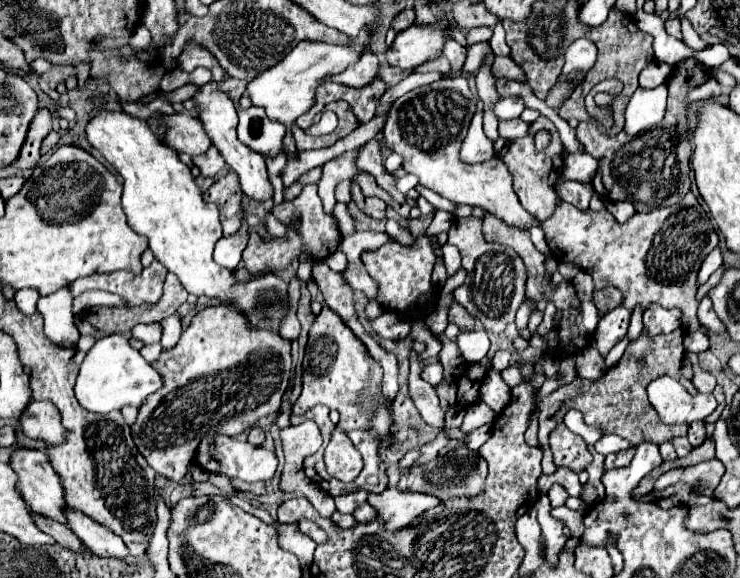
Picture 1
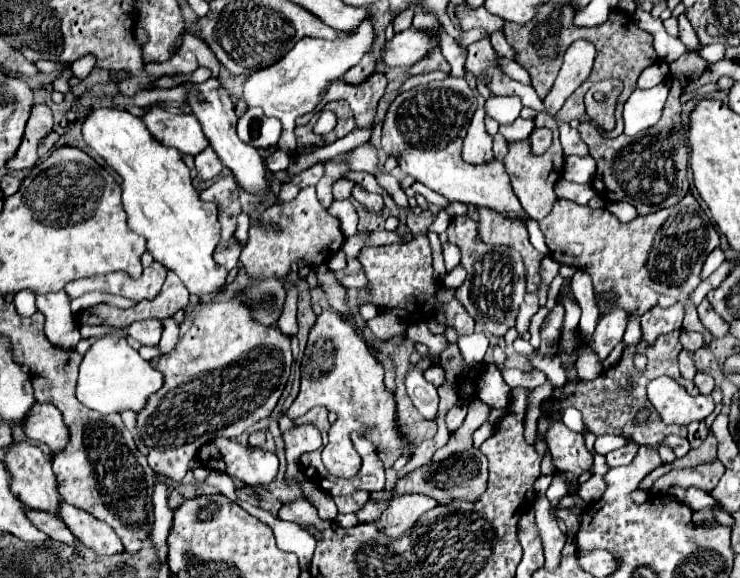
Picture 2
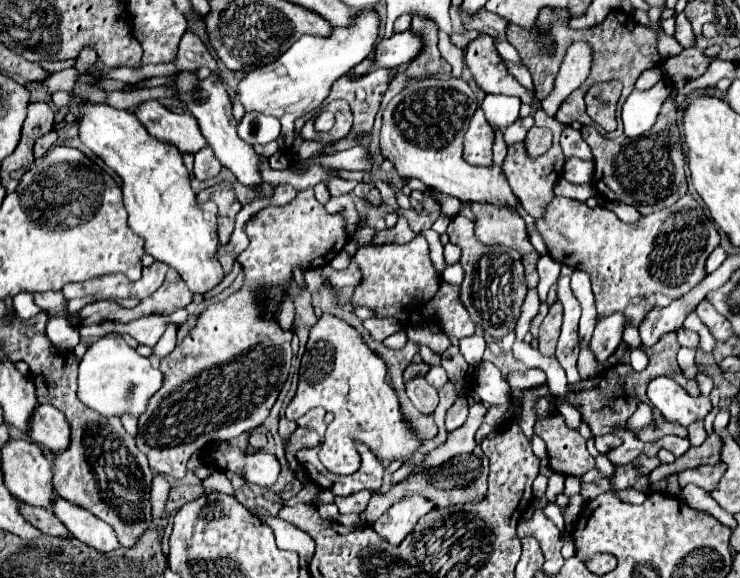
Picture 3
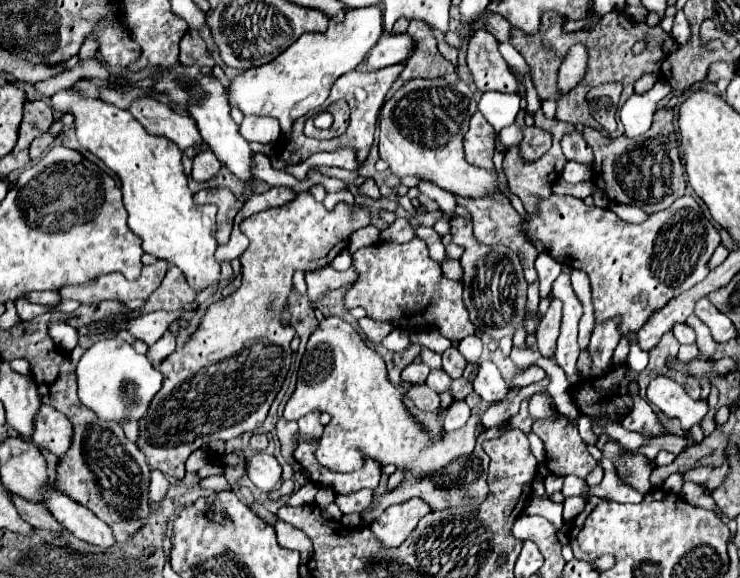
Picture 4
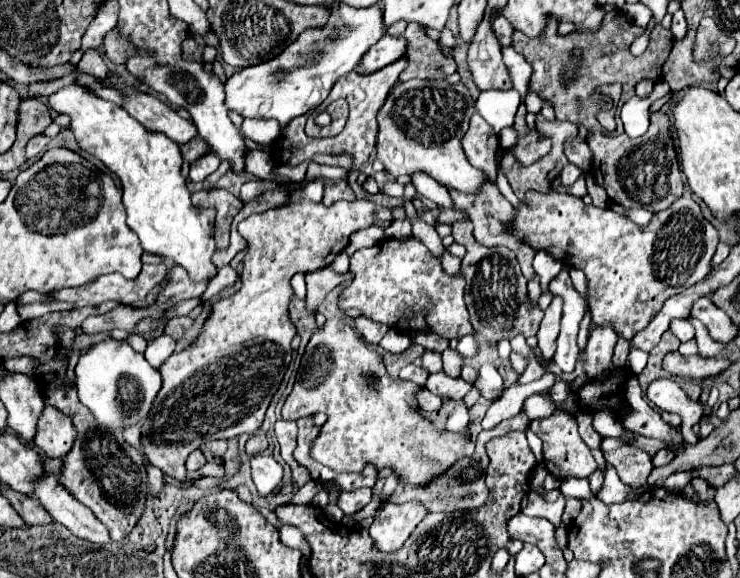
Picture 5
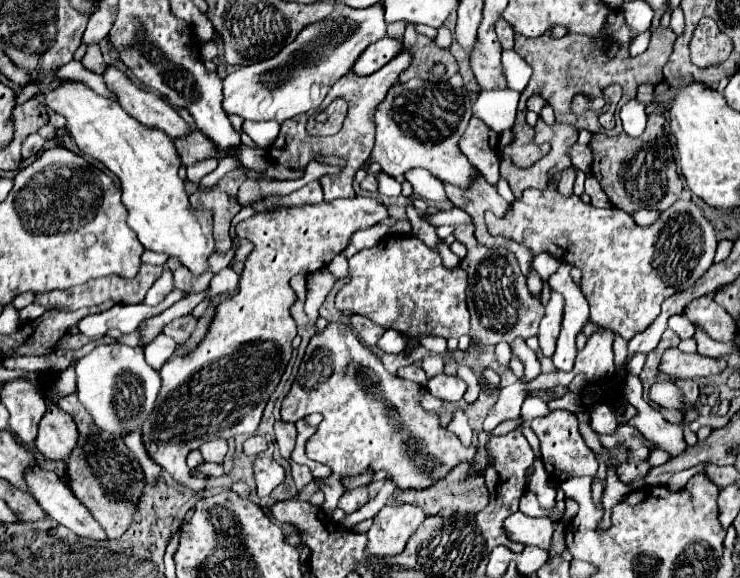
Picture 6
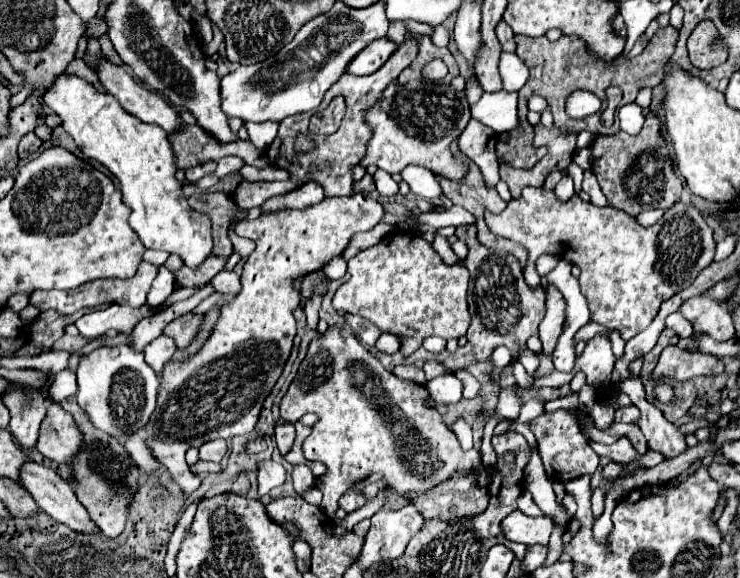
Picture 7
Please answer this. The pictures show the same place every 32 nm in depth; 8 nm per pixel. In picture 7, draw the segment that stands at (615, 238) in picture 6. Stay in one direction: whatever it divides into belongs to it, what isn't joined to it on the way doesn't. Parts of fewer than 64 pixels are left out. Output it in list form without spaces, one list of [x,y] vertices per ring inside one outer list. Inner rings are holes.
[[[524,188],[522,196],[518,200],[510,200],[508,206],[502,210],[502,214],[495,215],[487,211],[486,223],[497,236],[518,242],[528,250],[528,262],[523,276],[532,288],[540,285],[540,276],[535,268],[538,256],[564,254],[564,246],[566,250],[578,250],[582,256],[580,290],[588,300],[590,320],[604,324],[606,328],[618,330],[624,340],[630,340],[632,336],[642,332],[658,314],[660,304],[668,296],[674,296],[678,290],[692,284],[698,272],[714,260],[714,246],[716,246],[712,238],[712,228],[706,224],[700,212],[694,206],[686,206],[682,202],[676,202],[672,208],[668,208],[654,226],[644,228],[638,224],[634,216],[628,216],[626,212],[620,212],[618,208],[612,206],[598,208],[590,202],[584,202],[578,194],[574,194],[568,202],[560,202],[552,196],[552,190]]]

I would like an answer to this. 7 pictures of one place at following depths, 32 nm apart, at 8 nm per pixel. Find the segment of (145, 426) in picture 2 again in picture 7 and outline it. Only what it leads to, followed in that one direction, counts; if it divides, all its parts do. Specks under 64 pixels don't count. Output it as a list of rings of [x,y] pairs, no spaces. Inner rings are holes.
[[[354,194],[354,196],[332,196],[332,198],[324,198],[322,202],[318,202],[318,204],[314,204],[314,206],[308,206],[308,208],[304,208],[304,210],[280,210],[280,212],[272,212],[272,214],[260,214],[260,218],[256,218],[256,220],[252,220],[252,222],[238,222],[238,224],[236,224],[236,234],[238,234],[238,236],[244,236],[244,238],[250,238],[250,240],[256,242],[256,250],[248,256],[248,260],[246,260],[246,264],[244,264],[244,272],[242,272],[242,278],[240,278],[242,290],[240,290],[240,294],[238,294],[230,304],[222,306],[222,310],[220,310],[220,320],[218,320],[218,324],[216,324],[216,328],[214,328],[210,340],[202,346],[202,350],[200,350],[192,360],[180,362],[180,364],[178,364],[178,362],[166,364],[164,372],[160,374],[160,388],[158,388],[158,398],[156,398],[156,410],[152,412],[152,420],[148,422],[148,428],[144,428],[144,430],[146,430],[146,444],[152,448],[156,460],[158,460],[160,464],[164,464],[166,470],[172,474],[172,480],[182,488],[182,494],[184,494],[186,498],[200,486],[200,478],[198,478],[196,474],[190,472],[190,468],[188,468],[188,464],[186,464],[186,460],[184,460],[184,454],[186,454],[188,448],[200,446],[200,444],[204,444],[208,438],[232,438],[232,436],[238,436],[238,434],[252,434],[252,432],[254,432],[254,426],[256,426],[256,420],[258,420],[262,402],[264,402],[264,398],[268,396],[268,392],[272,390],[272,386],[276,384],[278,376],[282,374],[284,362],[286,362],[286,358],[290,356],[292,340],[294,340],[294,334],[296,334],[296,322],[294,322],[292,312],[300,306],[300,292],[296,290],[294,282],[300,280],[302,276],[314,272],[314,270],[324,268],[332,258],[340,256],[340,254],[346,250],[350,238],[352,238],[356,232],[372,230],[372,228],[382,220],[382,216],[384,216],[384,208],[380,206],[380,202],[376,202],[374,198],[364,196],[364,194]]]

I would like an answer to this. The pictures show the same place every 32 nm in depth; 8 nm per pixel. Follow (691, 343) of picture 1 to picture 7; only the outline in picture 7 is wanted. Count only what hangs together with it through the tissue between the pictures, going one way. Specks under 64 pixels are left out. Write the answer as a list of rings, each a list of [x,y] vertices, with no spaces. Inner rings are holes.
[[[674,312],[674,314],[670,314],[668,318],[666,318],[666,326],[668,328],[672,328],[678,336],[682,336],[682,338],[688,338],[688,336],[692,336],[692,324],[680,314],[680,312]]]

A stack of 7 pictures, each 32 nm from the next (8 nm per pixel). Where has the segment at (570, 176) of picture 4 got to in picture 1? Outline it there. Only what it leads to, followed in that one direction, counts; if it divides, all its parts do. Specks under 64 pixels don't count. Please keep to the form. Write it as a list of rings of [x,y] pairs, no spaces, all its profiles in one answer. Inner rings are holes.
[[[568,154],[564,158],[564,178],[574,182],[590,182],[596,174],[596,160],[590,154]]]

